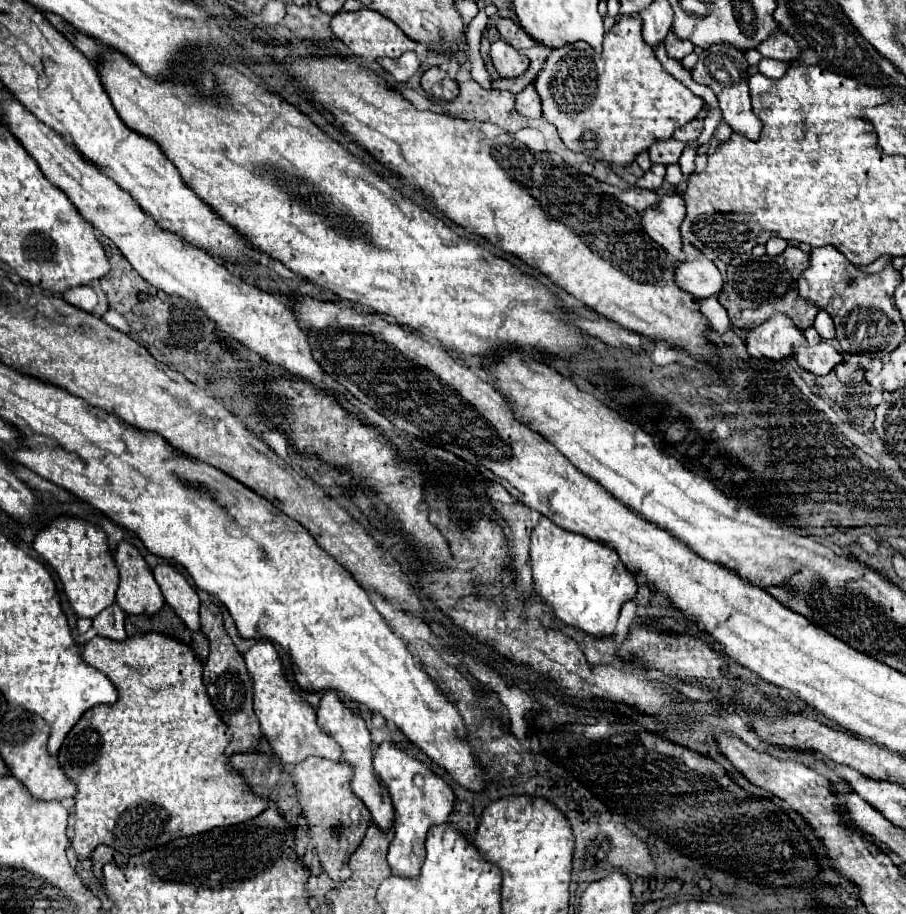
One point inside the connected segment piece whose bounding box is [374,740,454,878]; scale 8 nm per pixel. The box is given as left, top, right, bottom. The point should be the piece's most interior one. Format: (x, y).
(421, 800)

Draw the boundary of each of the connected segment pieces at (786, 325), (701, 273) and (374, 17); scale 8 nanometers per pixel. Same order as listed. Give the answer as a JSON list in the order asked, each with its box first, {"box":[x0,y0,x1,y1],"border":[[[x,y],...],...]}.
[{"box":[746,314,806,360],"border":[[[772,314],[760,326],[748,330],[746,348],[754,358],[784,360],[806,344],[802,330],[784,314]]]},{"box":[676,244,724,298],"border":[[[684,244],[682,252],[686,258],[684,262],[676,262],[676,284],[696,298],[720,294],[724,282],[714,262],[708,260],[698,248],[692,248],[692,244]]]},{"box":[332,8,416,62],"border":[[[360,8],[356,12],[338,12],[332,18],[332,32],[352,50],[352,54],[360,56],[366,62],[372,62],[376,58],[388,56],[388,58],[398,58],[400,54],[408,52],[408,50],[416,50],[416,42],[412,38],[408,38],[392,20],[388,20],[386,16],[382,16],[376,10],[368,10],[368,8]]]}]

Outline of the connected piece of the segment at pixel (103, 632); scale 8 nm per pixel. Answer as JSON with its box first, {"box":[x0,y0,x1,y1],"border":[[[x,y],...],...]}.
{"box":[92,604,126,640],"border":[[[118,604],[108,606],[106,610],[102,610],[94,620],[92,620],[92,628],[96,630],[98,636],[110,638],[110,640],[126,640],[126,630],[124,630],[124,618],[126,614],[120,610]]]}

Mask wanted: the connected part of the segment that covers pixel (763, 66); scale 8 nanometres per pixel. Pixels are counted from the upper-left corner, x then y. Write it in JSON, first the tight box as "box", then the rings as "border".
{"box":[758,58,787,79],"border":[[[762,58],[758,64],[759,72],[772,79],[781,78],[787,69],[787,64],[773,59]]]}

